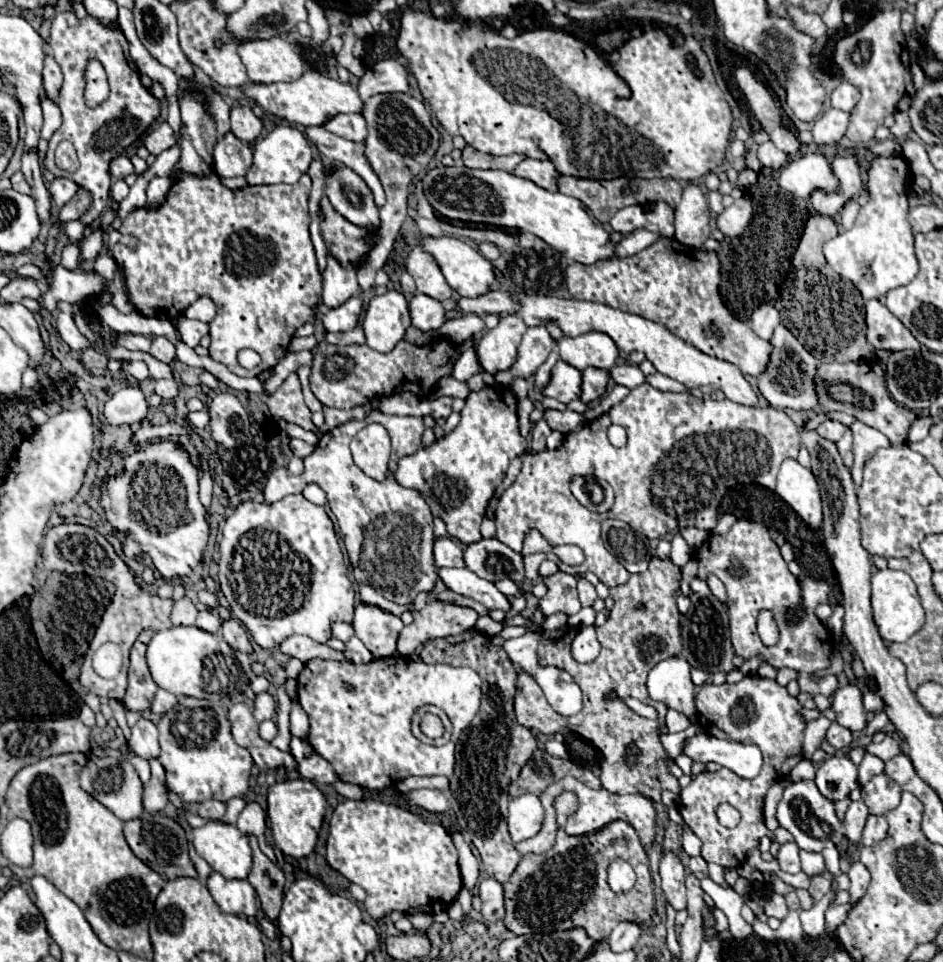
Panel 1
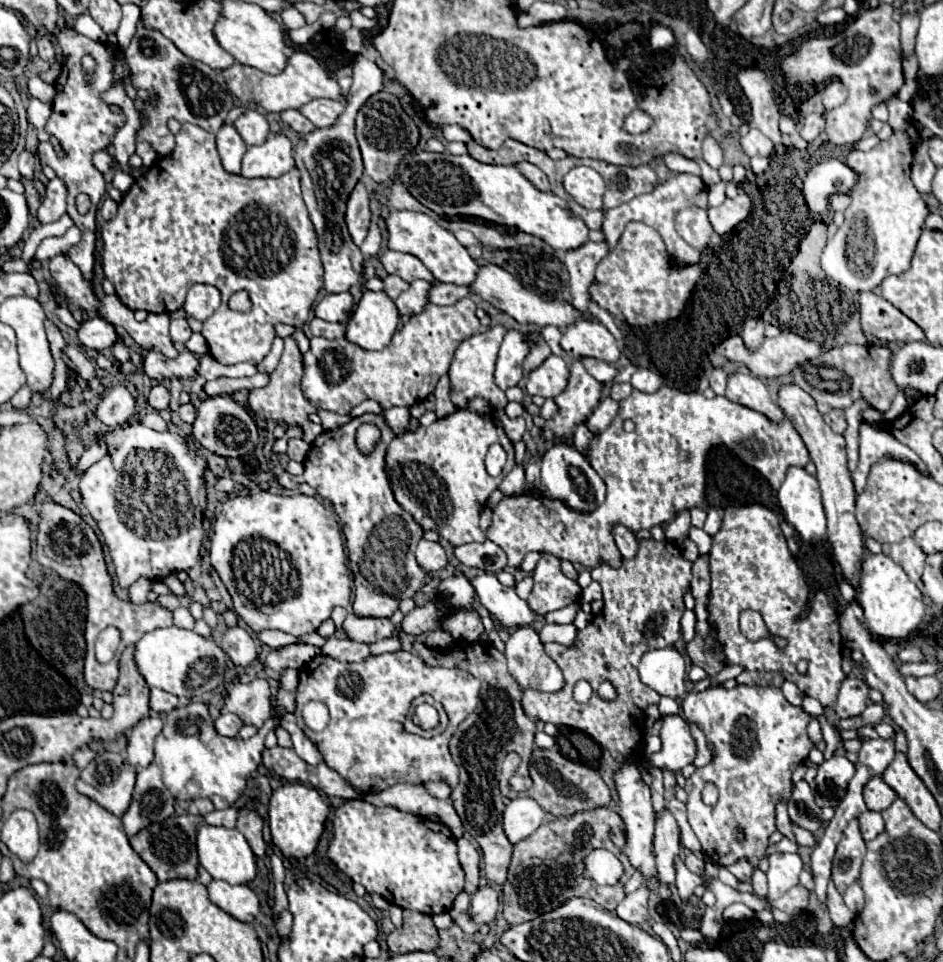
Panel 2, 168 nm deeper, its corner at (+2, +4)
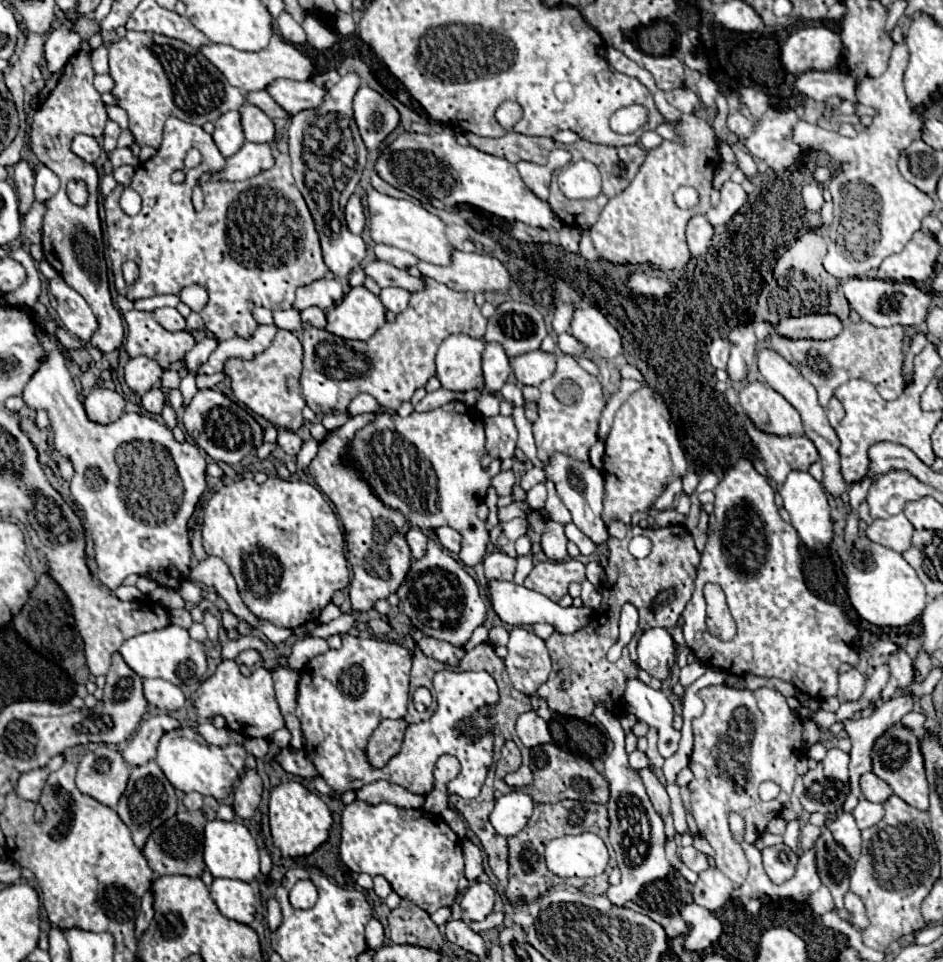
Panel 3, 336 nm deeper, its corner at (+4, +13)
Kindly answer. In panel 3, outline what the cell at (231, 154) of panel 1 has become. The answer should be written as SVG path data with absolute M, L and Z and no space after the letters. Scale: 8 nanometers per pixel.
M228 111L216 121L216 129L212 133L216 147L220 153L228 159L232 157L242 145L244 145L244 133L240 125L240 113L238 111Z

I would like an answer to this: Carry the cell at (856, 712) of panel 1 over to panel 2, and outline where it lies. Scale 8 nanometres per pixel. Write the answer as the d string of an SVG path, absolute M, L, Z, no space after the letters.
M846 678L842 688L840 688L840 694L838 694L838 700L836 700L836 714L840 718L850 718L850 716L858 716L864 712L864 708L868 706L868 684L860 678Z

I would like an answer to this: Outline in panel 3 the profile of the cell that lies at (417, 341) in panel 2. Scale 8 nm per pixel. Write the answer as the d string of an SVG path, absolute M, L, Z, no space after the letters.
M426 279L426 289L412 293L408 307L398 313L396 321L386 323L368 341L350 341L324 329L306 327L302 333L304 369L300 377L306 405L314 413L344 411L358 393L370 393L386 411L396 411L434 375L434 357L446 337L454 333L484 337L486 325L488 319L476 307L474 293L454 291Z

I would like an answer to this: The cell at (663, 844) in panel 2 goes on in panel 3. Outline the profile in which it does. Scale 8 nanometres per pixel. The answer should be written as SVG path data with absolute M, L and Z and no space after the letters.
M640 769L640 777L646 785L646 791L648 791L648 797L656 809L656 813L660 817L666 817L670 813L670 797L664 789L664 785L658 781L658 777L650 771L650 769Z

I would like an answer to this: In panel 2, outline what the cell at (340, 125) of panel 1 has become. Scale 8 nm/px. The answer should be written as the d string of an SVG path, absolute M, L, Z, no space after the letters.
M318 98L318 100L306 102L300 108L300 114L304 114L318 128L332 126L342 112L344 112L344 102L328 100L328 98Z

